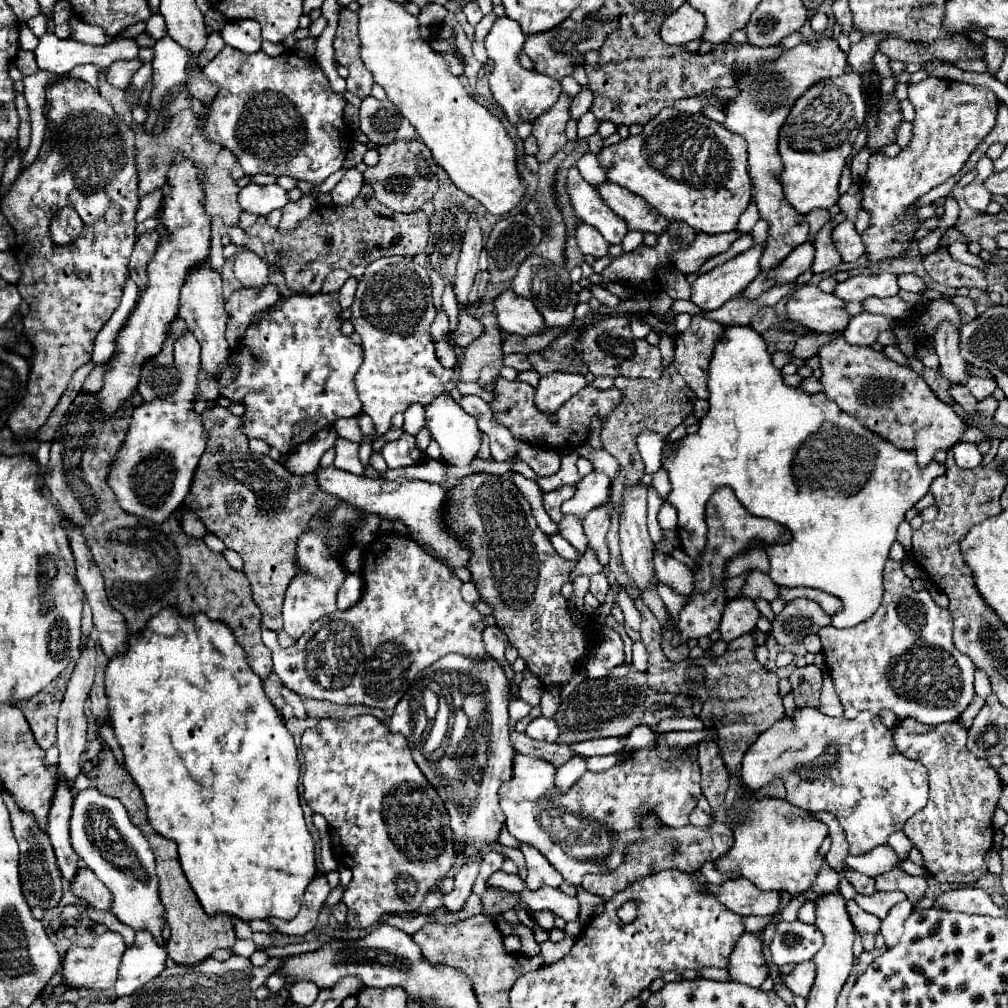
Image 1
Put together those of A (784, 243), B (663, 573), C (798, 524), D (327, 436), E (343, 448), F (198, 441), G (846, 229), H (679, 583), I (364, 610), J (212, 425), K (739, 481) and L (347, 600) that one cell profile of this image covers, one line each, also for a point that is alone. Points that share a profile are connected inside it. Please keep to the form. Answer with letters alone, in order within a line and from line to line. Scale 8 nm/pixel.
A
B H
C K
D
E
F
G
I
J
L

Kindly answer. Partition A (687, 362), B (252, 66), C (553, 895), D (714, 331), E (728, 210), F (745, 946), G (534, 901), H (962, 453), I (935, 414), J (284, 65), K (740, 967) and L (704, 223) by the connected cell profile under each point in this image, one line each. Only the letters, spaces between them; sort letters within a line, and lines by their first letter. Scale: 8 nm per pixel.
A D
B J
C G
E L
F K
H
I

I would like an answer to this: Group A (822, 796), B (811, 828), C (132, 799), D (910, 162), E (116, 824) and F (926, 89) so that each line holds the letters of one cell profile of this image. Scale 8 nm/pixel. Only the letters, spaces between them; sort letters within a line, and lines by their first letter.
A
B
C
D F
E

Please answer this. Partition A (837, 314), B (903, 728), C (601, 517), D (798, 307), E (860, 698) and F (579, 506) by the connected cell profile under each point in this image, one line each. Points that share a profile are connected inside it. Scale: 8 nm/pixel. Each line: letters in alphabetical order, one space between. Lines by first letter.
A D
B
C
E
F

